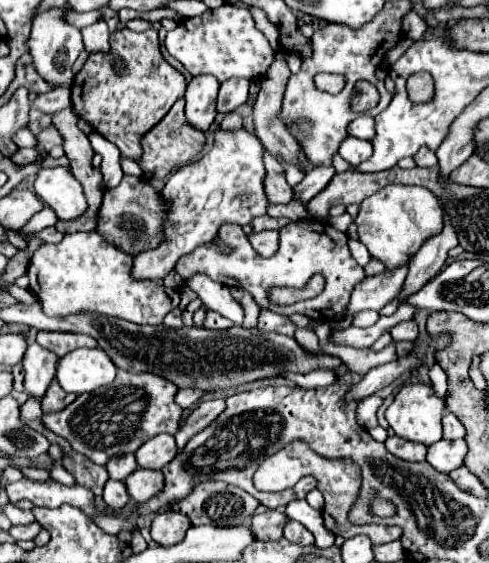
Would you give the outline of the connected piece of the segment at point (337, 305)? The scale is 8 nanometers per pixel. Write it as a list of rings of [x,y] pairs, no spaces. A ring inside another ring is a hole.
[[[302,220],[302,222],[290,222],[280,230],[280,246],[278,252],[272,258],[262,258],[248,242],[246,234],[242,232],[240,226],[236,224],[226,224],[220,226],[216,241],[209,246],[202,246],[192,253],[182,256],[176,263],[175,271],[186,280],[194,272],[206,272],[212,280],[234,286],[234,288],[244,288],[252,294],[256,304],[260,308],[272,310],[276,314],[304,314],[316,322],[330,324],[340,318],[340,314],[346,312],[350,294],[358,282],[366,278],[364,268],[356,264],[356,260],[350,254],[348,248],[348,236],[344,232],[336,232],[330,224],[322,224],[318,220]],[[226,245],[228,252],[223,253],[220,247]],[[312,274],[322,274],[326,278],[324,292],[312,300],[296,302],[290,306],[272,306],[272,302],[266,296],[266,290],[270,286],[292,286],[292,288],[304,288],[306,282],[312,278]]]

